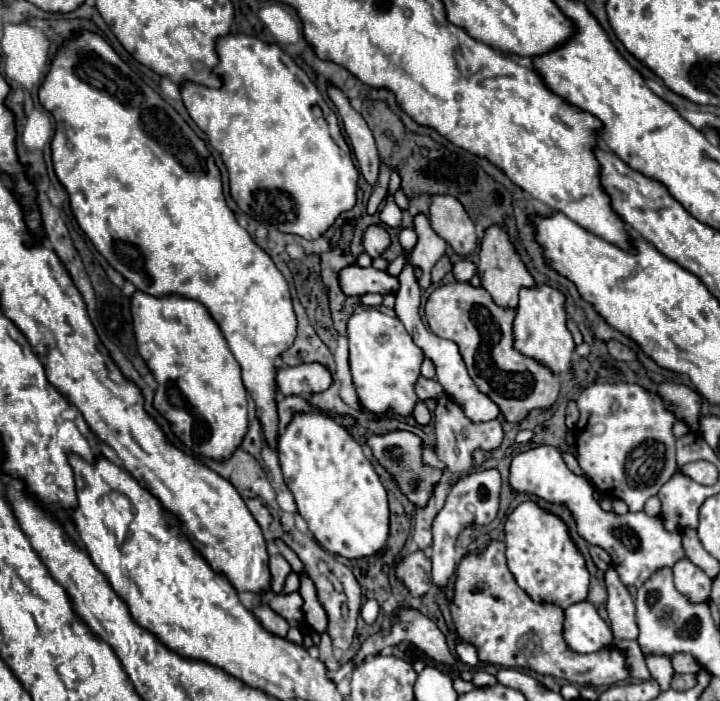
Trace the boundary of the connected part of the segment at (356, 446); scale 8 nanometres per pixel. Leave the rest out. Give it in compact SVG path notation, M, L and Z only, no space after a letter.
M295 414L287 430L279 436L279 460L285 484L297 502L297 512L305 518L311 534L325 550L355 560L373 556L387 544L389 536L387 490L383 488L371 460L363 454L361 444L353 440L337 420L325 414Z

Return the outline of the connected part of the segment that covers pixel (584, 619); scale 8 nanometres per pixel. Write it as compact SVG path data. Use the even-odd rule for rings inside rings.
M579 602L565 610L563 638L579 654L591 654L613 644L611 628L589 602Z

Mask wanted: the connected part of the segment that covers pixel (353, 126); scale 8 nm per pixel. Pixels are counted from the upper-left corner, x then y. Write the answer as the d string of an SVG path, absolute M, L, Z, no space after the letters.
M333 84L327 86L327 94L333 100L333 104L337 106L337 112L343 120L345 132L351 140L355 158L359 162L359 170L365 176L365 180L375 186L377 178L379 178L379 154L377 154L377 146L375 146L375 138L367 126L367 122L363 120L363 116L351 108L349 98Z

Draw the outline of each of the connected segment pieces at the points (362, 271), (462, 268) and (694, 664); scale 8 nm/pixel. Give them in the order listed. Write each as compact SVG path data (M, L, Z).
M349 264L339 272L339 286L341 292L347 296L363 296L371 292L379 292L379 294L397 292L399 282L395 276L375 270L373 266L361 268L357 264Z
M461 260L453 266L453 276L459 282L469 282L475 276L475 272L477 272L477 266L471 260Z
M675 654L673 656L673 668L675 668L675 672L697 672L697 670L701 670L699 662L691 654Z

